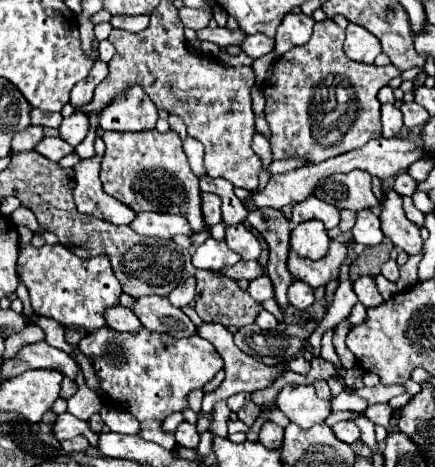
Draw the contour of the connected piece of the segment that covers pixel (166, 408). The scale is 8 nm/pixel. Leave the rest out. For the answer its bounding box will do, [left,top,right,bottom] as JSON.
[78,327,224,449]

